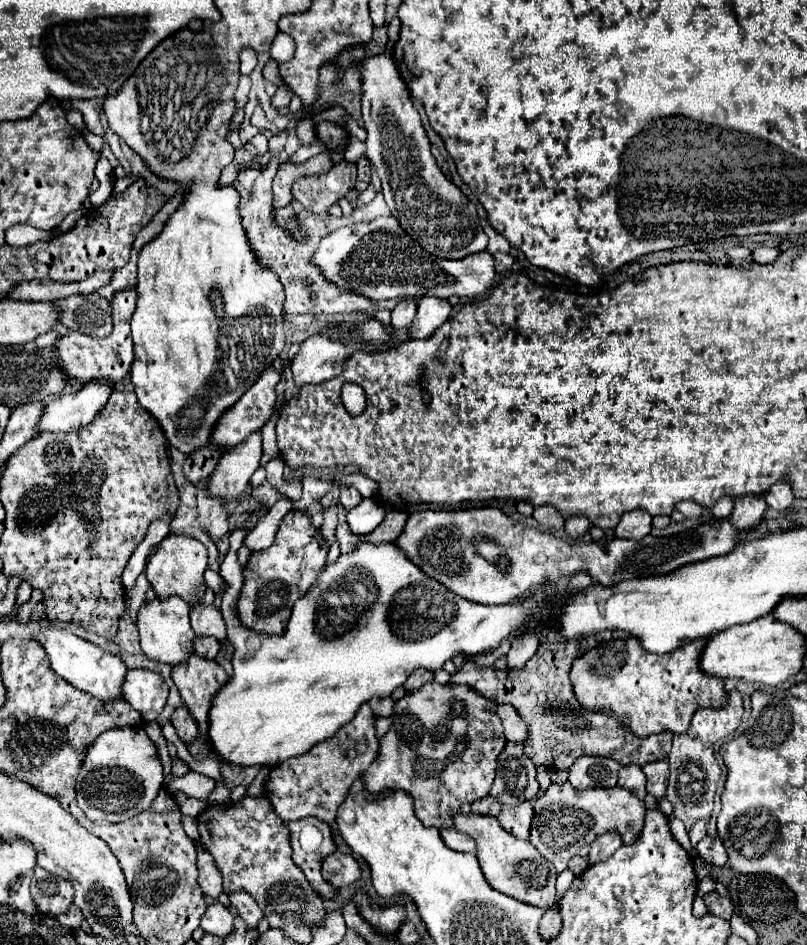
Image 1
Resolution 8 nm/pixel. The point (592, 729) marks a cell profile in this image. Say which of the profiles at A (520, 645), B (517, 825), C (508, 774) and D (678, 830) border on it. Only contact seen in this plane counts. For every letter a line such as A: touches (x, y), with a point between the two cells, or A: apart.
A: touches (528, 659)
B: apart
C: touches (527, 756)
D: apart

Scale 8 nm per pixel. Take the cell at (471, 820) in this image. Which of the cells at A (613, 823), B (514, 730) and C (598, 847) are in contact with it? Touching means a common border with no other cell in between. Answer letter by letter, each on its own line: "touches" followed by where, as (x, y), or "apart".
A: touches (543, 856)
B: apart
C: apart

